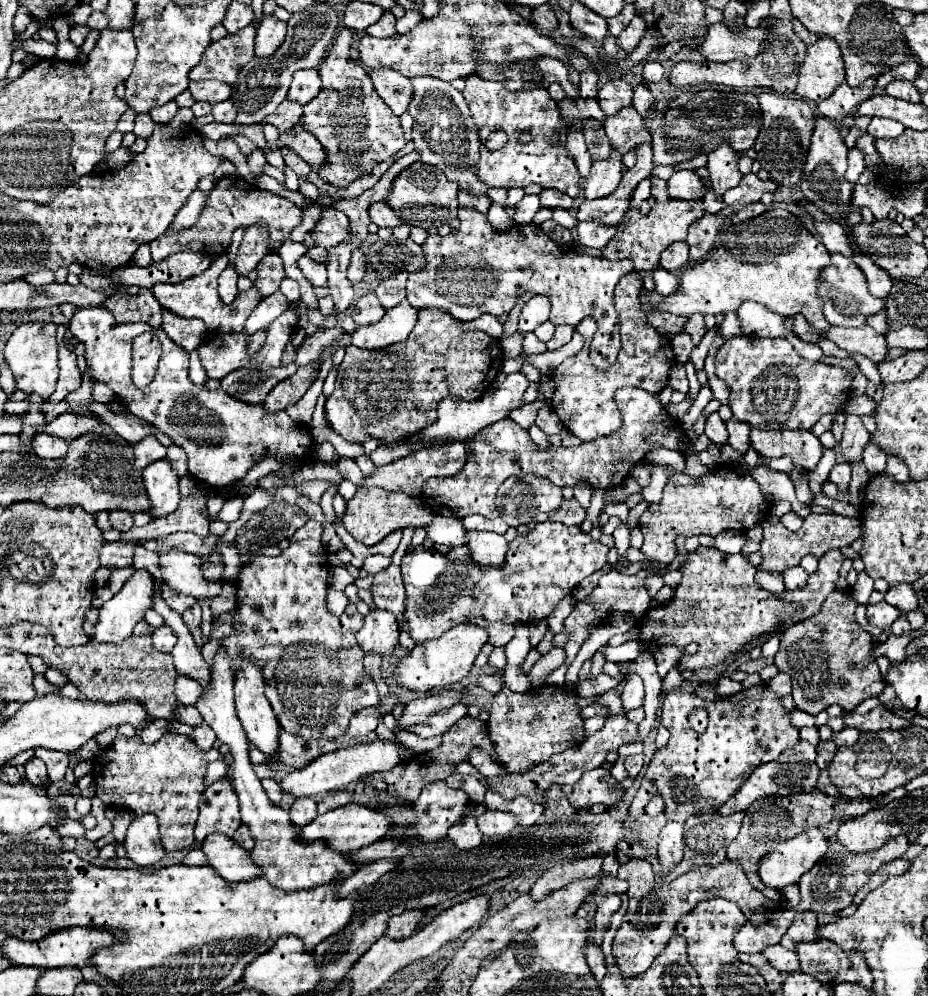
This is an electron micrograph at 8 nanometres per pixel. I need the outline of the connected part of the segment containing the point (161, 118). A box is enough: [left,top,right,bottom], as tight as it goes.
[149,100,179,122]

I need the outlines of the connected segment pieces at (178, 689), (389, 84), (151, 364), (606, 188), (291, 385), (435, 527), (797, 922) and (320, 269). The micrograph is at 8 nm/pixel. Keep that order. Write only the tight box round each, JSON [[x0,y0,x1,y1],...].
[[175,676,201,704],[369,68,413,116],[133,332,161,388],[583,148,623,198],[265,368,313,412],[427,516,465,546],[781,911,817,950],[298,257,327,286]]

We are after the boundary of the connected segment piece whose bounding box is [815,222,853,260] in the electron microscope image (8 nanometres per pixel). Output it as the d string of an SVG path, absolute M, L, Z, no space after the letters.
M817 222L815 228L821 234L821 242L825 244L825 248L831 254L843 254L843 256L853 260L853 252L847 244L847 236L845 236L841 224L837 224L837 222Z

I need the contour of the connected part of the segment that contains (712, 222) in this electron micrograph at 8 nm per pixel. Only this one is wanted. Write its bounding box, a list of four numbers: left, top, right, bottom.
[687,210,727,262]

